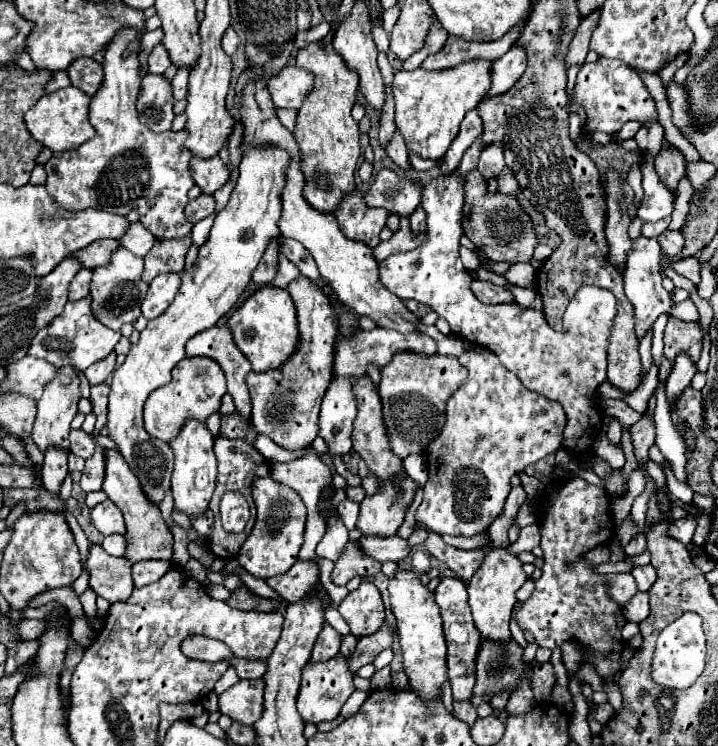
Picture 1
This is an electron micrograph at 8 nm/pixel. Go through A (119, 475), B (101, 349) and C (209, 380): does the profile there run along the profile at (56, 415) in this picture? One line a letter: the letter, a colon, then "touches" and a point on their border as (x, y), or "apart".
A: apart
B: touches (69, 366)
C: apart

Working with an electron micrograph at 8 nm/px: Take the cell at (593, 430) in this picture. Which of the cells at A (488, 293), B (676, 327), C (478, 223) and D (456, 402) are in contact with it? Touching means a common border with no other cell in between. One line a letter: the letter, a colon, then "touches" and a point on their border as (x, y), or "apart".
A: touches (482, 301)
B: apart
C: touches (462, 207)
D: touches (534, 391)

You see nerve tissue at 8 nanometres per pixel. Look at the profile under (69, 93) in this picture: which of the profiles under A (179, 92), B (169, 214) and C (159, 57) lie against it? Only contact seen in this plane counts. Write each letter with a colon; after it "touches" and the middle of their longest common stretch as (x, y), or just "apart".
A: apart
B: touches (90, 138)
C: apart

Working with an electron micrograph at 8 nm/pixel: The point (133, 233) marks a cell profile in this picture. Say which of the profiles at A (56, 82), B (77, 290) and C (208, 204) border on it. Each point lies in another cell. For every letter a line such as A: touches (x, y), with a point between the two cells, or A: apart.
A: apart
B: apart
C: apart

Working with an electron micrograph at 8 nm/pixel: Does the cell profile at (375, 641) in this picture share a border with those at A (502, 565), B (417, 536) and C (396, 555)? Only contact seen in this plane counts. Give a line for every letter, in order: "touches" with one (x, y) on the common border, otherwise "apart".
A: apart
B: apart
C: apart

